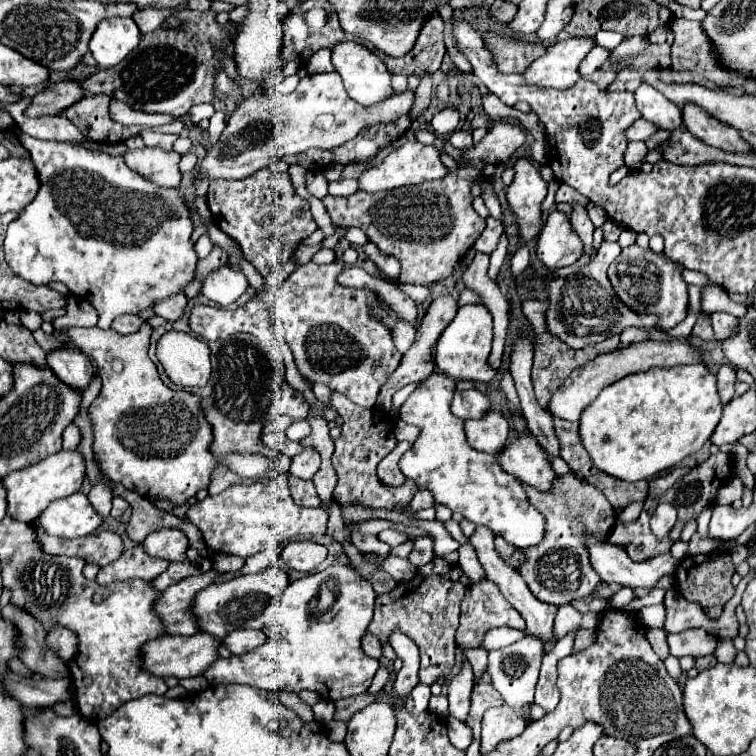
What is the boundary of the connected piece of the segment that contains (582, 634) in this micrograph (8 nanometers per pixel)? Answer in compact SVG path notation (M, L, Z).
M578 630L578 634L576 634L576 640L574 640L574 652L578 652L578 650L584 650L586 646L592 646L594 644L594 638L596 638L596 632L592 632L592 630Z

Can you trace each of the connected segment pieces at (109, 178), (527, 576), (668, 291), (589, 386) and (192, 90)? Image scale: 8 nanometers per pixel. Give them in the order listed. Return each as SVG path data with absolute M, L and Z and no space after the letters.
M20 134L20 142L22 146L30 152L30 160L34 162L34 170L38 174L38 180L40 180L40 190L34 198L32 204L28 204L20 214L18 218L8 226L8 234L6 234L6 240L4 240L4 252L6 252L6 260L10 264L10 268L22 276L24 280L32 282L32 284L50 284L50 282L64 282L70 292L78 298L84 298L88 300L96 310L98 310L98 328L110 328L112 320L122 316L122 314L138 314L140 310L144 308L152 308L152 304L156 300L162 300L162 298L168 298L176 292L182 292L182 288L194 278L196 274L196 262L198 262L198 256L194 252L194 244L190 240L190 234L192 234L192 218L190 218L190 212L186 208L186 198L180 196L178 190L174 188L158 188L154 186L152 182L144 180L140 174L136 174L134 170L130 170L122 158L114 158L114 156L108 156L108 154L100 154L100 152L90 152L90 150L82 150L78 146L70 146L70 144L64 144L64 142L54 142L54 140L38 140L38 138L32 138L28 134Z
M576 474L558 476L558 482L554 482L554 490L550 490L548 494L528 486L524 486L524 490L530 502L538 506L538 510L546 516L544 540L532 548L522 550L528 558L520 568L520 574L526 580L530 592L534 592L538 600L556 606L568 604L576 598L586 598L596 588L596 584L600 584L600 578L590 568L584 540L588 534L598 540L606 540L616 522L616 510L610 506L606 496L600 494L600 490L576 478Z
M628 246L610 264L608 278L626 306L638 314L656 314L658 330L668 330L682 322L688 312L688 284L682 278L682 266L678 262L652 252L650 248Z
M648 340L648 342L640 342L640 344L632 344L628 348L620 348L608 354L600 354L598 358L586 362L586 366L580 366L578 370L574 370L564 384L556 390L556 394L552 394L550 404L548 404L548 412L554 418L562 418L562 420L578 420L580 412L612 382L618 382L620 378L628 376L628 374L636 374L636 372L646 372L650 368L672 368L678 364L694 364L700 362L700 352L688 344L682 344L678 340L668 340L668 342L656 342L656 340Z
M182 10L164 20L164 24L140 38L138 50L126 56L120 64L98 70L82 82L86 94L108 94L122 100L134 110L160 112L170 116L186 116L190 106L214 100L214 74L222 64L214 60L212 48L222 48L222 30L214 20L216 12Z

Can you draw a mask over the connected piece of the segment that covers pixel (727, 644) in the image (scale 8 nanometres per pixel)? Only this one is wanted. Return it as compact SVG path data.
M730 639L718 640L714 655L718 662L731 664L734 662L737 650Z

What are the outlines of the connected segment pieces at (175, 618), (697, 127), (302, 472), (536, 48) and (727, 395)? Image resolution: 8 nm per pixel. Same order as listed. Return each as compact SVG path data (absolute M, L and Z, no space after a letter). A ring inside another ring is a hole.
M214 570L206 574L196 574L180 580L178 584L168 586L160 592L160 600L156 602L156 614L164 626L164 634L168 636L192 636L198 632L194 616L190 616L190 604L194 596L204 590L218 574Z
M686 102L686 106L682 106L682 120L686 130L690 130L708 146L716 146L736 154L744 154L750 150L750 146L740 138L738 130L726 126L724 122L718 122L716 118L710 118L710 114L706 114L706 110L702 110L700 106L694 106L694 102Z
M304 448L302 454L292 458L290 474L308 480L318 472L318 468L320 468L320 454L314 448Z
M490 34L484 36L484 42L494 54L498 70L502 74L512 74L512 72L522 74L536 58L540 58L546 52L542 44L524 44L512 38L494 38Z
M720 366L718 374L718 396L722 400L722 404L730 402L734 398L734 382L736 382L736 372L730 366Z

